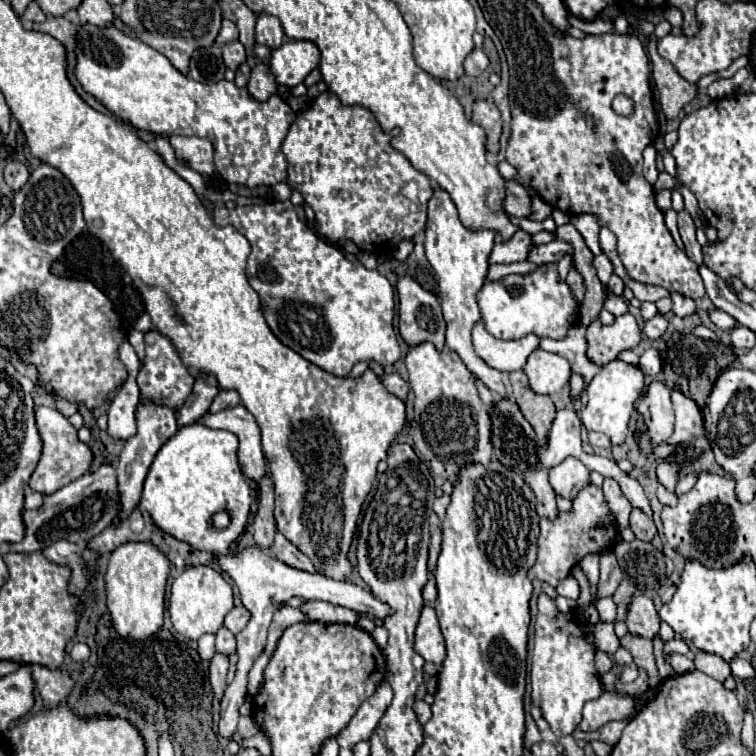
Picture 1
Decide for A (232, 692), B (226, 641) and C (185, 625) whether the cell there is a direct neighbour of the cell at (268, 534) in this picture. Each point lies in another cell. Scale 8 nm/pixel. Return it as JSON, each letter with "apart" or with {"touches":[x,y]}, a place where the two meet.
{"A":{"touches":[262,547]},"B":"apart","C":"apart"}

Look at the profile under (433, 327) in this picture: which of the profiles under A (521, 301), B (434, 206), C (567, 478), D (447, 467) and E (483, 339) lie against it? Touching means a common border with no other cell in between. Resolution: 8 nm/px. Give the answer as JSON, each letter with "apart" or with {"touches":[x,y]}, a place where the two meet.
{"A":"apart","B":{"touches":[444,320]},"C":"apart","D":{"touches":[431,342]},"E":"apart"}

